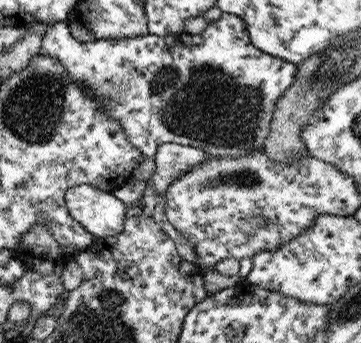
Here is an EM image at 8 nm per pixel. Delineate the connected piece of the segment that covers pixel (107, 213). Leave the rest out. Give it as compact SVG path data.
M75 185L64 198L71 216L100 239L123 233L127 206L114 194L93 185Z

